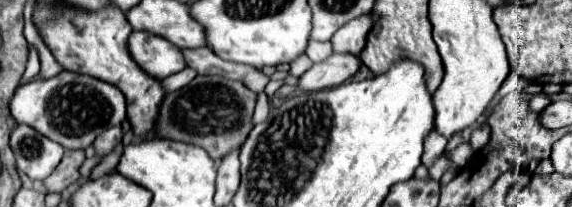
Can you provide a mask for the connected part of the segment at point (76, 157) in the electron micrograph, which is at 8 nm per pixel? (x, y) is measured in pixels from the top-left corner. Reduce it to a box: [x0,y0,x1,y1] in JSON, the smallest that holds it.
[43,151,83,191]

